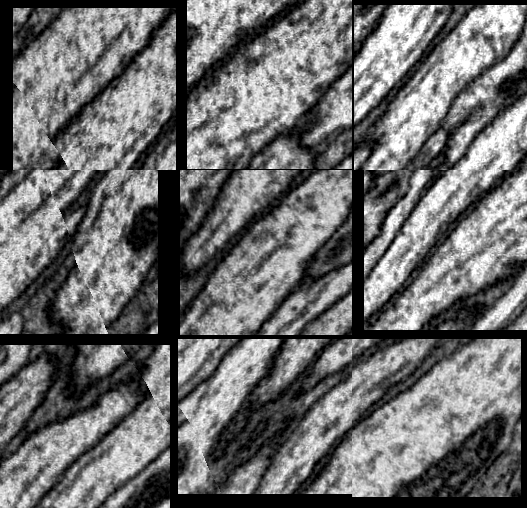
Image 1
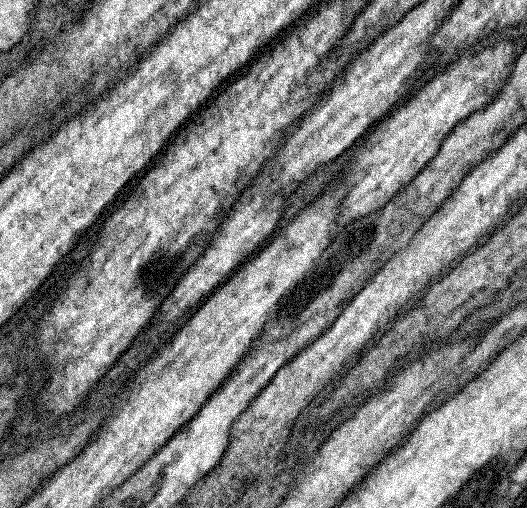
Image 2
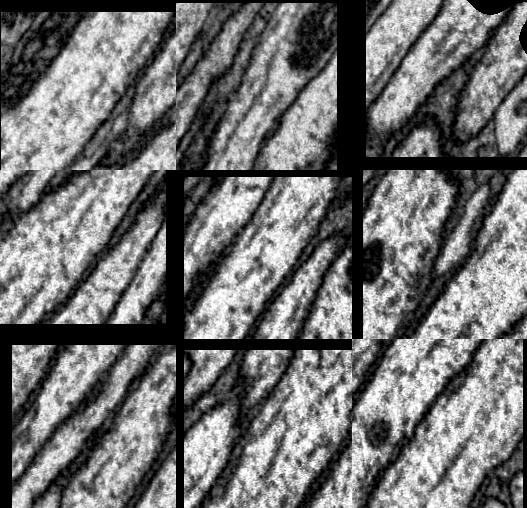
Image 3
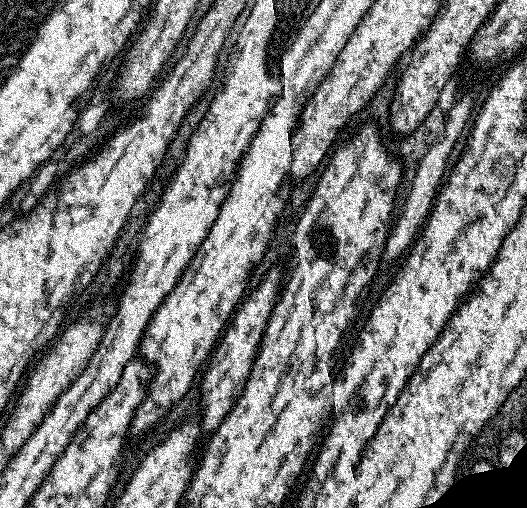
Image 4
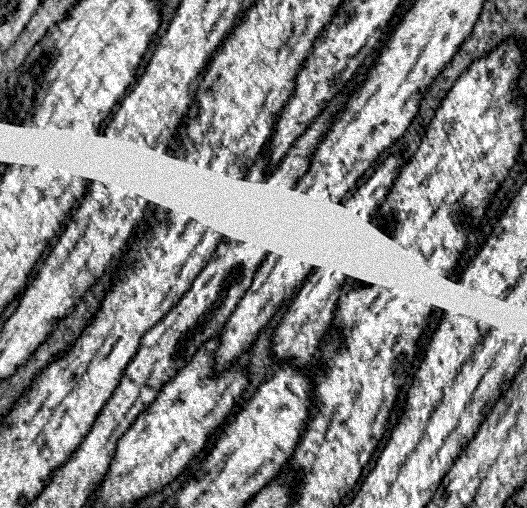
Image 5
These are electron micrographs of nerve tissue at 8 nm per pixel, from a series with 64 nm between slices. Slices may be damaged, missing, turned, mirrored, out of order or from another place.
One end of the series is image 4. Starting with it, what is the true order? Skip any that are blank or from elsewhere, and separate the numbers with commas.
4, 3, 1, 2, 5

